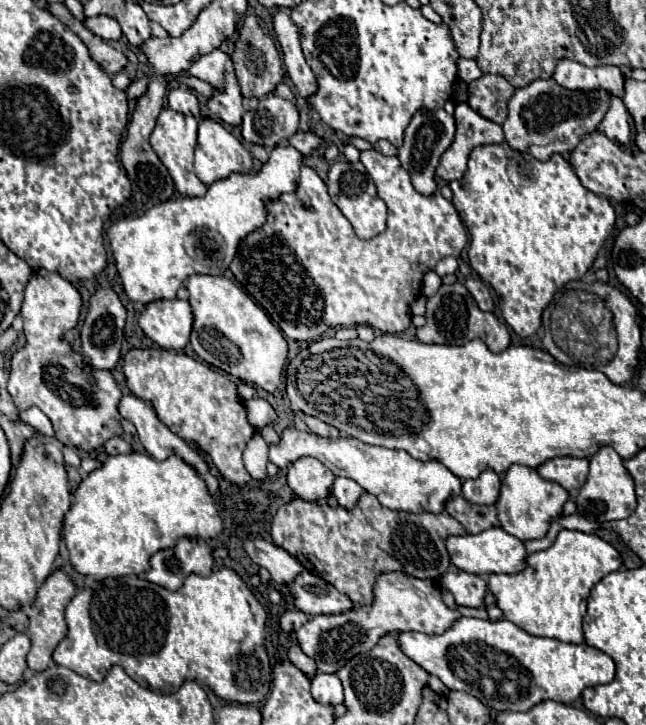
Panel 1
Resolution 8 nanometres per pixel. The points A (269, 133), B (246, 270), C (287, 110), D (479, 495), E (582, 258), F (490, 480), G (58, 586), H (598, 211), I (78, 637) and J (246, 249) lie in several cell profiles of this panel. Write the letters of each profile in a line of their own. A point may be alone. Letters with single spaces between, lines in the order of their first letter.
A C
B J
D F
E H
G
I

